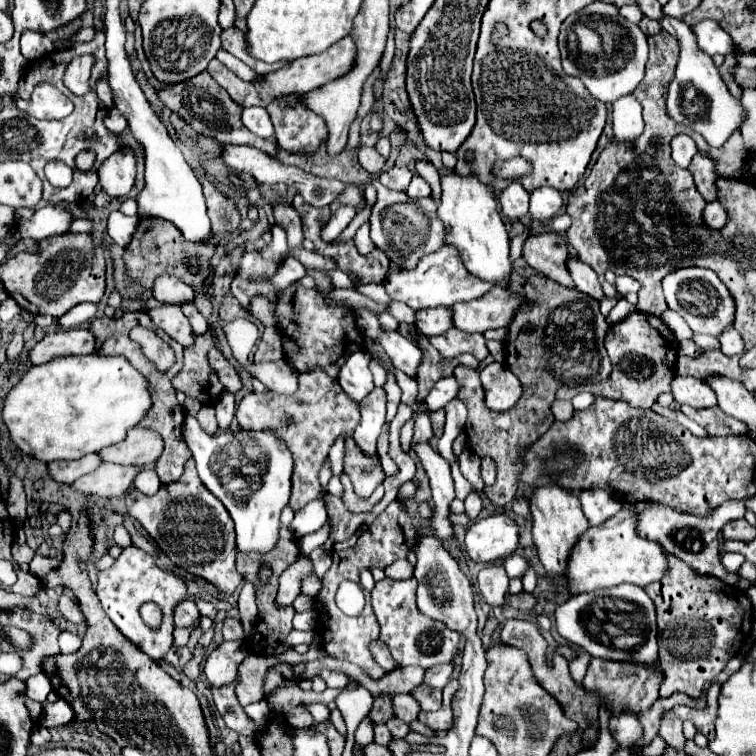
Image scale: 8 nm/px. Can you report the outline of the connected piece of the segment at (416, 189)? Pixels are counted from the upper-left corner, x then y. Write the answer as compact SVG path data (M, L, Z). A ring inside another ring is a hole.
M414 177L406 189L406 195L410 199L420 199L420 197L428 197L430 195L430 189L428 189L428 183L422 179L422 177Z

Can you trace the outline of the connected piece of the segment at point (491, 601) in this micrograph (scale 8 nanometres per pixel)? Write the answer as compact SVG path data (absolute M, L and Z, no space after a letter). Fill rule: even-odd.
M500 563L488 565L478 573L478 587L484 601L490 607L504 605L504 595L508 593L508 575Z

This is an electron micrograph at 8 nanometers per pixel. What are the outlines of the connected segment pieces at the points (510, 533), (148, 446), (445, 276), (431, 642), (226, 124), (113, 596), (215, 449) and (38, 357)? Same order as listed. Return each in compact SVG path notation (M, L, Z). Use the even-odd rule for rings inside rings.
M496 513L486 519L478 519L468 527L464 549L474 561L490 563L514 555L518 541L518 523L506 513Z
M134 427L128 431L128 437L116 445L104 447L100 451L102 461L110 463L120 463L120 465L144 465L144 467L154 467L158 457L164 451L164 441L160 433L154 429L144 429L144 427Z
M444 245L444 249L440 249L438 253L424 257L418 263L418 267L412 271L390 273L390 281L386 281L384 285L392 299L406 303L414 311L420 311L426 307L440 307L440 305L450 307L460 301L480 299L484 297L484 293L488 293L494 287L494 283L478 279L472 273L468 273L464 263L460 261L460 251L456 251L452 245Z
M414 577L392 581L382 579L372 589L372 607L380 623L380 639L390 647L394 659L400 665L418 665L422 669L430 669L438 663L452 663L452 659L460 653L460 633L448 629L442 621L426 617L416 607L416 585Z
M202 71L200 75L192 77L190 81L182 81L182 83L170 83L170 85L162 85L162 89L156 91L160 101L164 103L164 107L168 107L172 113L176 113L182 121L186 121L186 125L190 125L196 133L200 133L206 139L212 141L220 141L220 143L236 143L236 145L254 145L258 149L264 149L270 155L278 155L278 145L276 141L270 139L262 139L256 137L254 133L250 133L246 129L246 125L242 123L242 107L206 73Z
M136 545L122 549L118 561L110 569L100 571L98 587L96 587L96 595L98 595L106 615L112 619L112 623L120 629L122 635L126 635L140 651L144 651L154 661L160 661L172 647L172 631L174 631L172 617L174 617L176 605L186 599L186 591L188 591L188 583L184 579L162 571L154 563L154 559ZM148 601L158 603L164 611L164 619L162 619L162 625L158 631L148 629L138 615L140 605L148 603Z
M190 415L184 421L184 441L188 443L194 455L196 469L198 469L198 475L204 487L224 503L230 517L234 519L238 549L254 551L254 553L268 553L278 541L280 511L288 505L288 499L290 499L290 477L292 477L294 459L286 443L270 429L264 429L264 431L238 429L238 431L226 431L222 435L208 435L202 431L198 421Z
M60 329L48 333L30 351L30 361L34 365L46 363L56 355L86 355L96 353L96 337L90 329Z

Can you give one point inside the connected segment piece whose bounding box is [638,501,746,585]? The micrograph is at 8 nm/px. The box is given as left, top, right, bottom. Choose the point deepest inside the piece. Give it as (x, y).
(694, 539)

